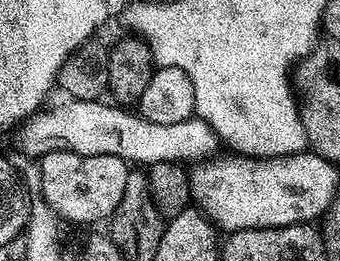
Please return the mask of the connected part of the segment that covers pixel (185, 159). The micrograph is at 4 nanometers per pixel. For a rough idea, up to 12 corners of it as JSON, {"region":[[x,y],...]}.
{"region":[[70,99],[21,124],[24,154],[198,165],[219,154],[197,117],[156,125]]}

